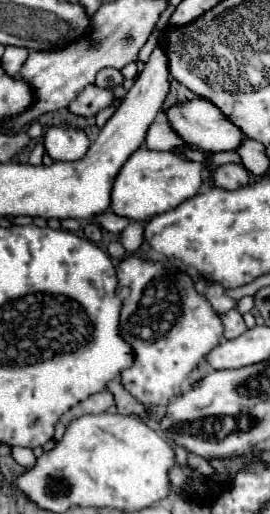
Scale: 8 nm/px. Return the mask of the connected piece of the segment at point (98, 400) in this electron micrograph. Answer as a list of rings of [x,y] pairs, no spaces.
[[[109,391],[95,393],[95,395],[91,395],[89,399],[81,401],[79,405],[75,405],[73,409],[69,409],[69,411],[63,415],[63,419],[61,419],[61,423],[57,425],[57,431],[55,431],[55,441],[61,441],[61,437],[63,437],[63,433],[65,433],[65,427],[69,425],[71,419],[79,419],[81,415],[89,415],[89,413],[103,413],[103,411],[107,411],[111,405],[115,405],[115,399],[113,399],[113,393],[109,393]]]

